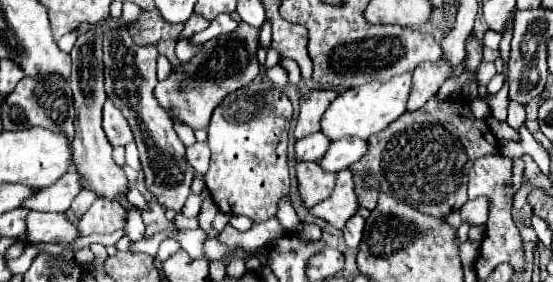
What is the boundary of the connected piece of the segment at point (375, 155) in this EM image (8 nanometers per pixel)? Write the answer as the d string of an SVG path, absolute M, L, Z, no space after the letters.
M432 97L422 109L414 113L400 115L388 129L372 135L368 139L368 153L352 165L352 171L358 171L358 185L362 185L362 175L372 173L380 181L378 191L366 191L364 185L356 191L360 207L372 211L378 201L378 193L384 191L420 213L434 217L448 217L452 211L458 211L466 201L466 181L468 169L474 159L498 151L498 141L492 135L484 119L476 119L468 109L468 99L458 99L456 103L444 101L438 105Z

